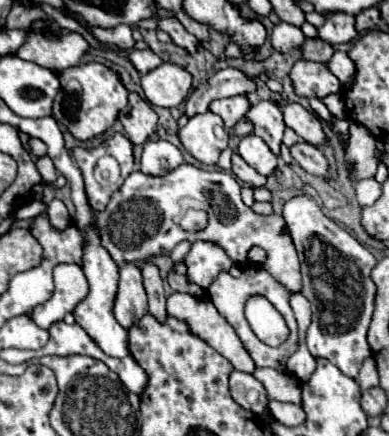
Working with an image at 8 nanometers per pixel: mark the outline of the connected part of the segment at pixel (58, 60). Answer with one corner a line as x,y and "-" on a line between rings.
49,18
45,22
35,22
35,26
27,30
27,38
19,48
17,56
37,62
39,66
45,66
49,70
61,72
65,68
77,66
85,52
87,40
79,32
71,32
65,28
57,28
55,32
55,20

